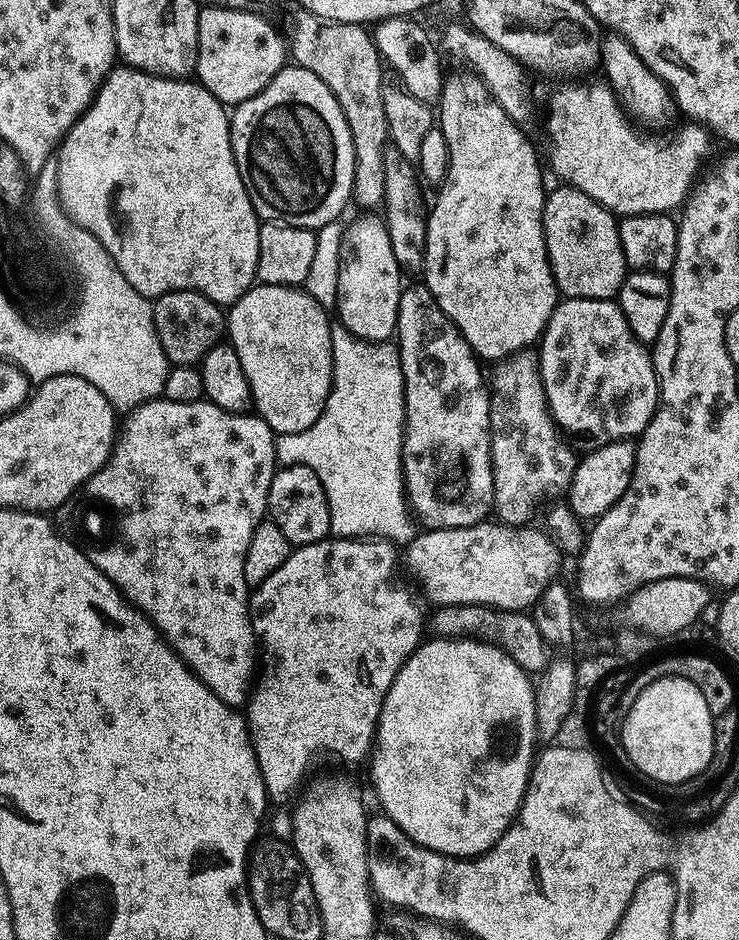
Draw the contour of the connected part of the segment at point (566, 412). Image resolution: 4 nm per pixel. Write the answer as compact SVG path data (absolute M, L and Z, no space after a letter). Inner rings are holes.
M561 299L548 320L548 326L538 344L539 348L538 371L542 396L546 401L547 415L557 429L565 428L574 439L581 440L588 450L639 437L648 425L644 420L644 410L658 407L652 396L657 376L649 349L636 339L615 299Z

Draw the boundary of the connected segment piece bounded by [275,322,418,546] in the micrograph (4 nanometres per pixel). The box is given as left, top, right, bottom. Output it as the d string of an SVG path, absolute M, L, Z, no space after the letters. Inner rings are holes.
M339 322L330 323L332 335L332 389L324 411L306 430L282 432L275 437L277 465L305 464L322 482L330 506L331 535L336 538L383 538L407 545L418 535L418 524L405 493L403 468L405 402L404 375L397 345L357 340Z

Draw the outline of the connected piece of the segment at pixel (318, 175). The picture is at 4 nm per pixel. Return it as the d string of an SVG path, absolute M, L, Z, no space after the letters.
M285 66L254 98L235 105L230 127L232 153L261 221L318 230L331 220L341 219L340 211L353 199L351 176L357 155L344 111L318 74L299 66Z

